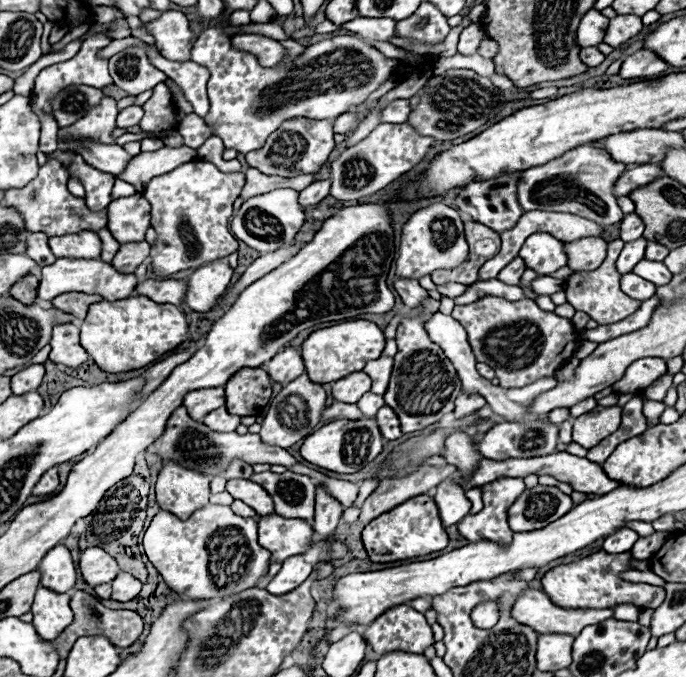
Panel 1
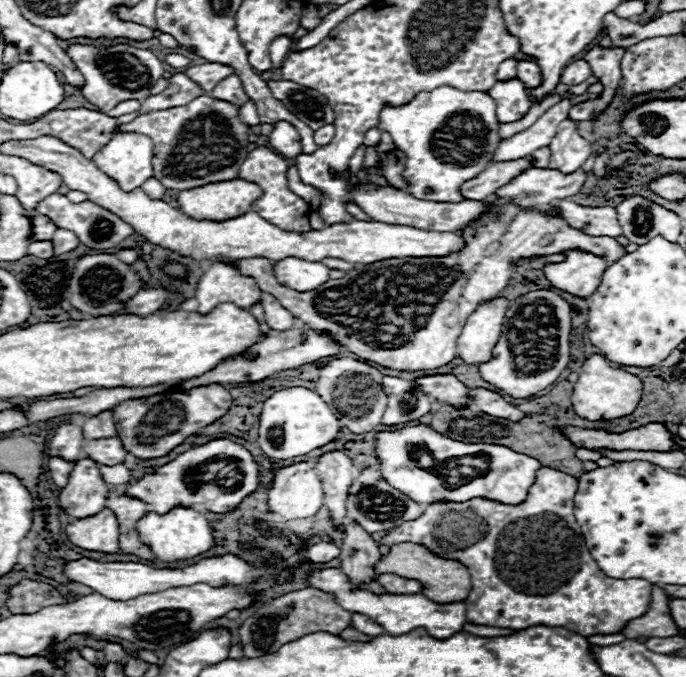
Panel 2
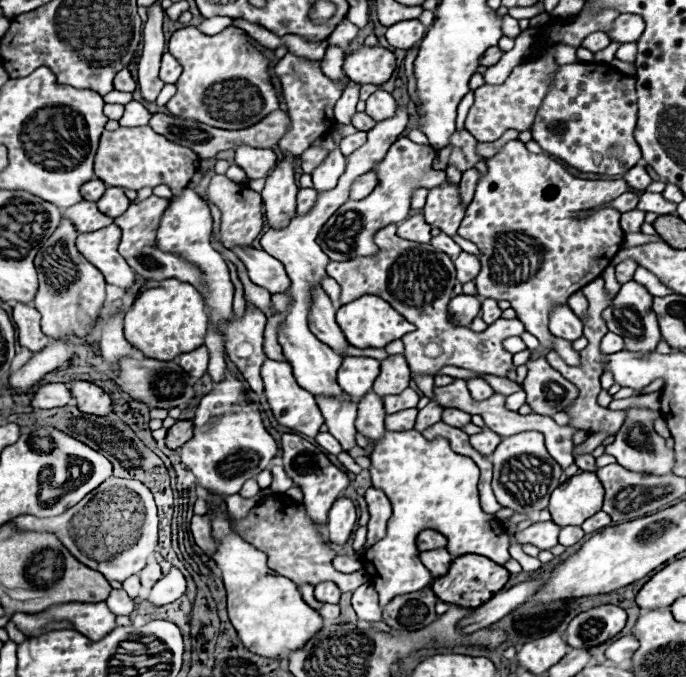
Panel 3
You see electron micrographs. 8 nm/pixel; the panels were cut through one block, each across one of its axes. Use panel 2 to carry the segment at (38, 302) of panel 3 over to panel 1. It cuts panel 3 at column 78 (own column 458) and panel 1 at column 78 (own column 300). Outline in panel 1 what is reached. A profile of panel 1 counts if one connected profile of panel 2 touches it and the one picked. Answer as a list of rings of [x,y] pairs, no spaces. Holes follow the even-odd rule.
[[[68,292],[68,294],[60,294],[52,300],[54,308],[66,312],[66,314],[72,314],[76,320],[84,320],[86,318],[86,312],[88,312],[88,306],[90,304],[96,304],[100,302],[102,296],[98,294],[84,294],[84,292]]]

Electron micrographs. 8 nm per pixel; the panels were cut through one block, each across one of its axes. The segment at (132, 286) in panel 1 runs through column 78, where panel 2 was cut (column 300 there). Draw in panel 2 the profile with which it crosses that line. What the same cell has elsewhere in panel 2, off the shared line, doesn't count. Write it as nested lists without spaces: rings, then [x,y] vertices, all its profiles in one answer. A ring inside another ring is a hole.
[[[284,258],[276,262],[276,278],[282,286],[298,292],[308,292],[330,280],[330,268],[322,262],[308,262],[300,258]]]

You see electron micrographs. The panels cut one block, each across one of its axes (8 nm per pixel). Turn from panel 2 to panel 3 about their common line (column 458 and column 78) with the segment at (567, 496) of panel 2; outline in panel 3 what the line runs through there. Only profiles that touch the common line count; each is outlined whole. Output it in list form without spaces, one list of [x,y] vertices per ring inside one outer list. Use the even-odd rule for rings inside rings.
[[[108,478],[60,516],[36,518],[22,514],[12,524],[20,532],[36,530],[54,534],[78,562],[102,572],[108,582],[124,582],[128,576],[138,574],[158,546],[158,516],[152,492],[142,482],[128,478]]]

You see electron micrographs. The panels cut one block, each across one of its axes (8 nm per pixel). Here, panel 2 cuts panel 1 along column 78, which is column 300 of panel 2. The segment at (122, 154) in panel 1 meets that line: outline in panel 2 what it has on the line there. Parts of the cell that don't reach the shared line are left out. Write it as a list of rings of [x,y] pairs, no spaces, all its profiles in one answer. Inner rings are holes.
[[[278,122],[274,124],[272,134],[268,136],[270,146],[286,156],[286,158],[296,158],[298,154],[302,154],[302,146],[300,146],[300,136],[296,132],[296,128],[290,122]]]

